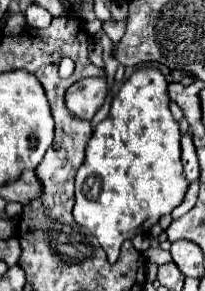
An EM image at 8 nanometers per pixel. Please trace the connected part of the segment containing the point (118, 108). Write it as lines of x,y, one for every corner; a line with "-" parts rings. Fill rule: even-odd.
141,68
121,86
109,116
93,130
85,162
75,176
73,218
89,228
111,264
119,258
123,240
147,234
161,216
183,202
189,188
181,164
179,122
171,116
167,80
157,68

